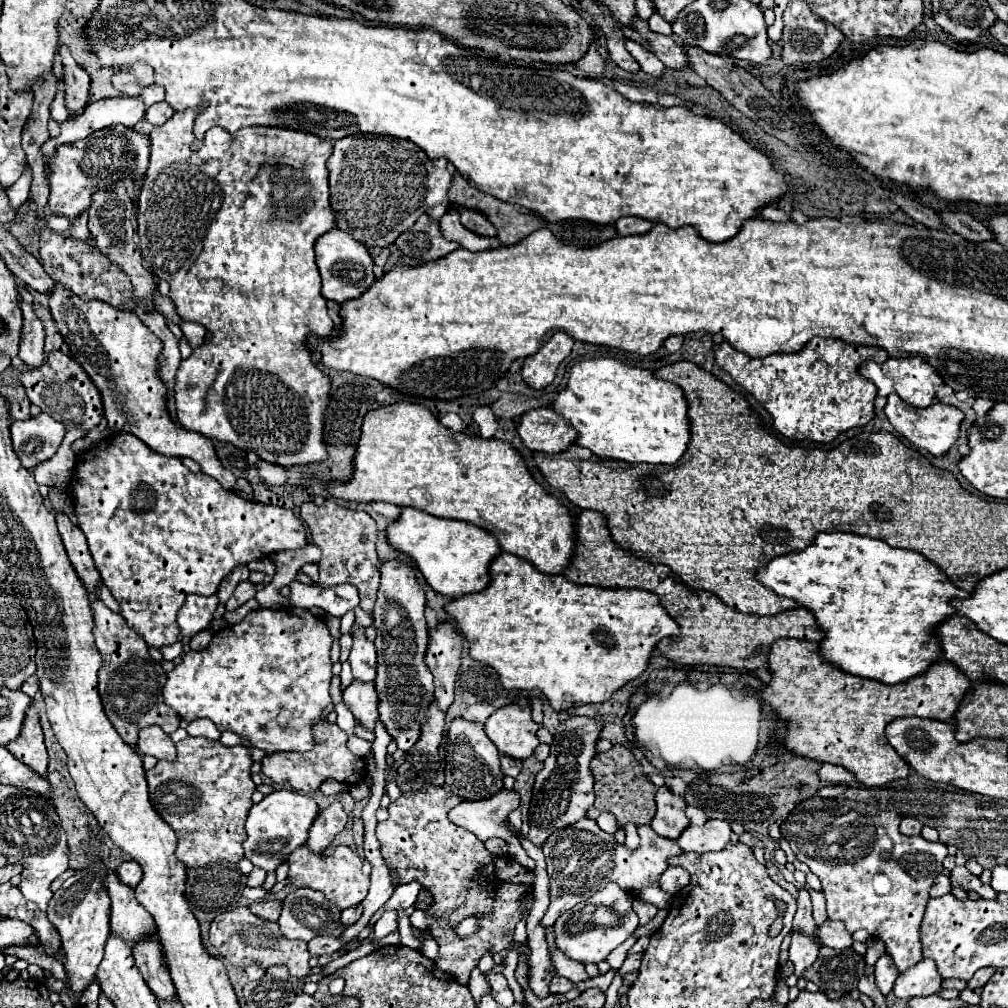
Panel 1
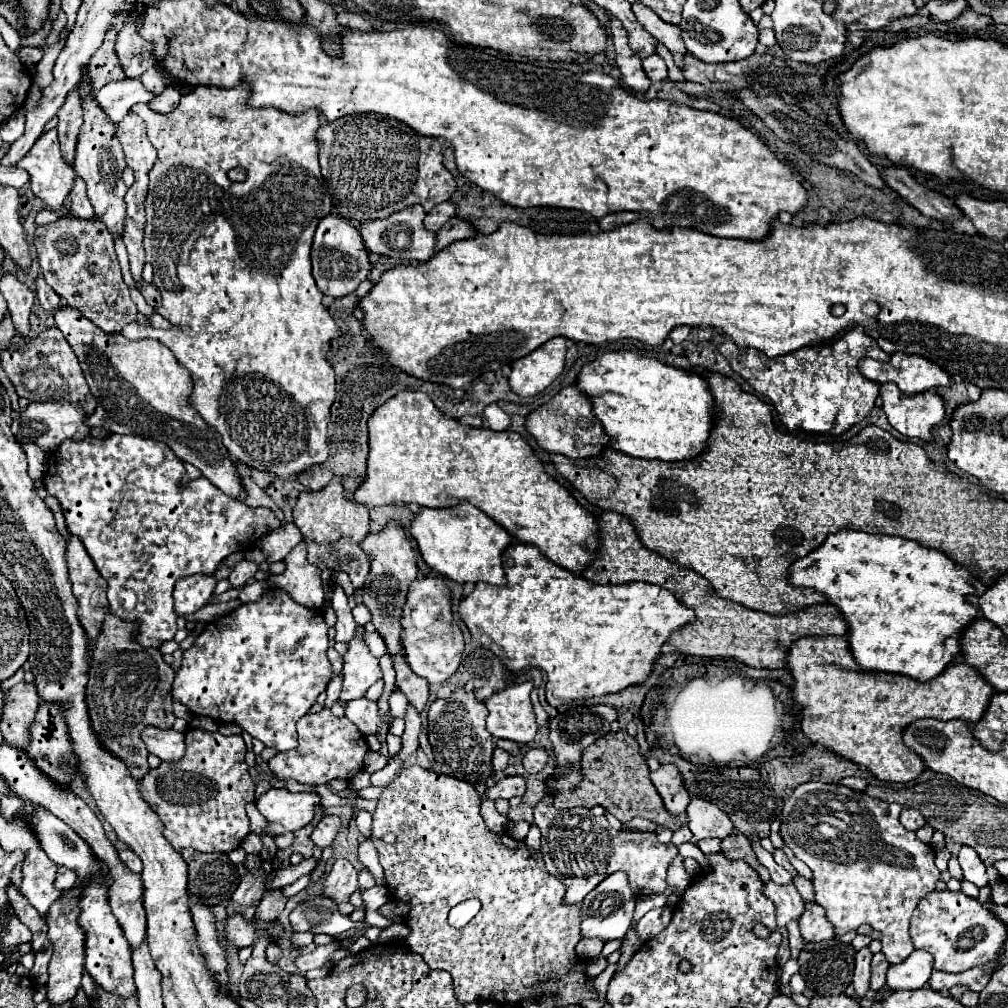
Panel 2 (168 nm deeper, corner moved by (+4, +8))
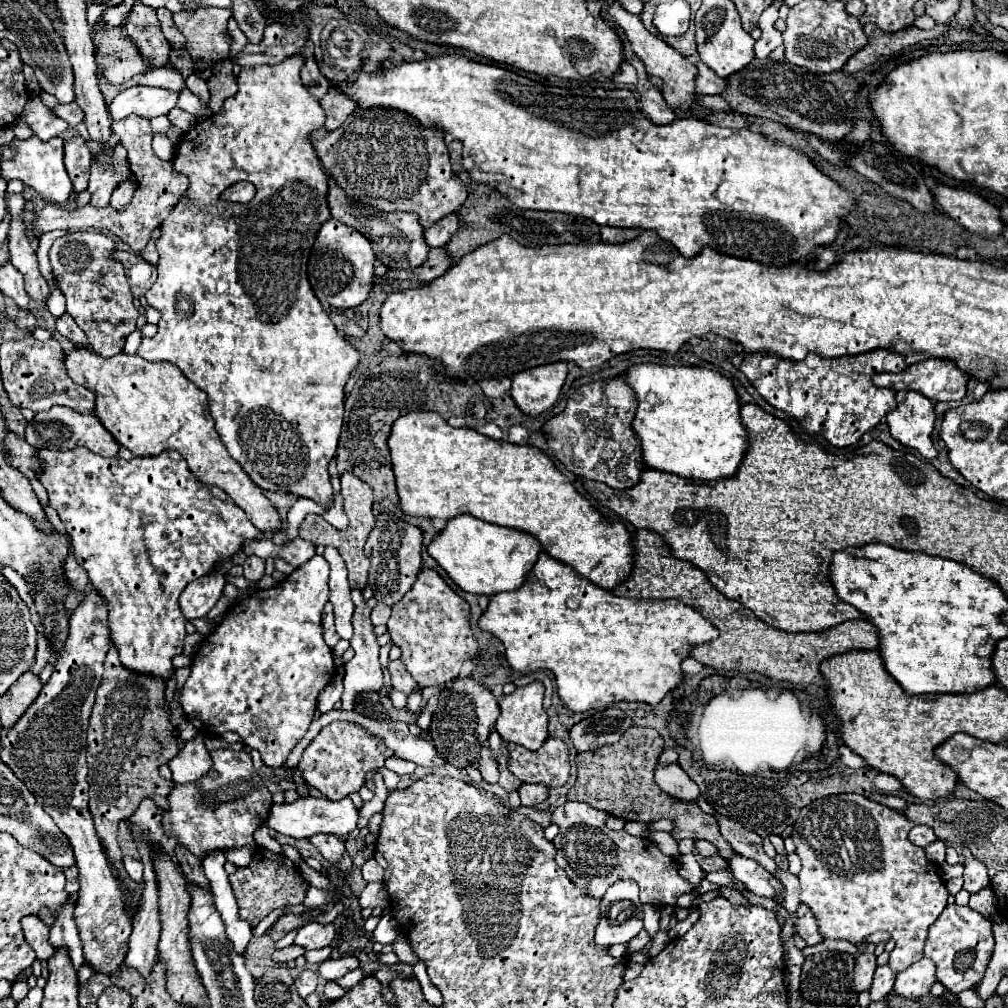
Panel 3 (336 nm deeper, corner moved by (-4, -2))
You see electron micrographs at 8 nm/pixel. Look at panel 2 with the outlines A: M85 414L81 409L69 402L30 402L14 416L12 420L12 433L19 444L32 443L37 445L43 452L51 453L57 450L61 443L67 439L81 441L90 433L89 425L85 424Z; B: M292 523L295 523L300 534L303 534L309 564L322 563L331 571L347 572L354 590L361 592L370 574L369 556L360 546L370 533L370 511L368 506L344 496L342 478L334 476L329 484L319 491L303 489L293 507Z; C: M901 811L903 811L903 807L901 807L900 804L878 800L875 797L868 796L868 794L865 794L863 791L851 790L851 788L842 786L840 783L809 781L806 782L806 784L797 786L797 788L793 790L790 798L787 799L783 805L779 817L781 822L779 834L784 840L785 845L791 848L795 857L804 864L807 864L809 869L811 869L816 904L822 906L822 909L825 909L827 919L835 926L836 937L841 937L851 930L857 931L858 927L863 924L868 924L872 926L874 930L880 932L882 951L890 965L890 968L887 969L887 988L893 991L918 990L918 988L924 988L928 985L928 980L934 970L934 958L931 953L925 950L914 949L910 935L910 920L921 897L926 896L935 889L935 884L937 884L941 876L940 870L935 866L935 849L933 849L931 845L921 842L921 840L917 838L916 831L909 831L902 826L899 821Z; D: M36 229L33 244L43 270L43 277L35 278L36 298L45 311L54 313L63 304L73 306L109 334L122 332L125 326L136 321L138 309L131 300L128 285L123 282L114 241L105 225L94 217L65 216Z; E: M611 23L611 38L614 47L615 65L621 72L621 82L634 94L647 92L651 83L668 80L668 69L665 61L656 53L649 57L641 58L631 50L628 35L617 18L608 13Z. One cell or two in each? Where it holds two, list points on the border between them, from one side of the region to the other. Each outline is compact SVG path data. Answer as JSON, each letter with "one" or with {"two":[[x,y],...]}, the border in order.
{"A":"one","B":"one","C":{"two":[[913,948],[908,956],[890,965]]},"D":{"two":[[43,276],[44,281],[63,303]]},"E":{"two":[[642,58],[642,70],[652,82]]}}

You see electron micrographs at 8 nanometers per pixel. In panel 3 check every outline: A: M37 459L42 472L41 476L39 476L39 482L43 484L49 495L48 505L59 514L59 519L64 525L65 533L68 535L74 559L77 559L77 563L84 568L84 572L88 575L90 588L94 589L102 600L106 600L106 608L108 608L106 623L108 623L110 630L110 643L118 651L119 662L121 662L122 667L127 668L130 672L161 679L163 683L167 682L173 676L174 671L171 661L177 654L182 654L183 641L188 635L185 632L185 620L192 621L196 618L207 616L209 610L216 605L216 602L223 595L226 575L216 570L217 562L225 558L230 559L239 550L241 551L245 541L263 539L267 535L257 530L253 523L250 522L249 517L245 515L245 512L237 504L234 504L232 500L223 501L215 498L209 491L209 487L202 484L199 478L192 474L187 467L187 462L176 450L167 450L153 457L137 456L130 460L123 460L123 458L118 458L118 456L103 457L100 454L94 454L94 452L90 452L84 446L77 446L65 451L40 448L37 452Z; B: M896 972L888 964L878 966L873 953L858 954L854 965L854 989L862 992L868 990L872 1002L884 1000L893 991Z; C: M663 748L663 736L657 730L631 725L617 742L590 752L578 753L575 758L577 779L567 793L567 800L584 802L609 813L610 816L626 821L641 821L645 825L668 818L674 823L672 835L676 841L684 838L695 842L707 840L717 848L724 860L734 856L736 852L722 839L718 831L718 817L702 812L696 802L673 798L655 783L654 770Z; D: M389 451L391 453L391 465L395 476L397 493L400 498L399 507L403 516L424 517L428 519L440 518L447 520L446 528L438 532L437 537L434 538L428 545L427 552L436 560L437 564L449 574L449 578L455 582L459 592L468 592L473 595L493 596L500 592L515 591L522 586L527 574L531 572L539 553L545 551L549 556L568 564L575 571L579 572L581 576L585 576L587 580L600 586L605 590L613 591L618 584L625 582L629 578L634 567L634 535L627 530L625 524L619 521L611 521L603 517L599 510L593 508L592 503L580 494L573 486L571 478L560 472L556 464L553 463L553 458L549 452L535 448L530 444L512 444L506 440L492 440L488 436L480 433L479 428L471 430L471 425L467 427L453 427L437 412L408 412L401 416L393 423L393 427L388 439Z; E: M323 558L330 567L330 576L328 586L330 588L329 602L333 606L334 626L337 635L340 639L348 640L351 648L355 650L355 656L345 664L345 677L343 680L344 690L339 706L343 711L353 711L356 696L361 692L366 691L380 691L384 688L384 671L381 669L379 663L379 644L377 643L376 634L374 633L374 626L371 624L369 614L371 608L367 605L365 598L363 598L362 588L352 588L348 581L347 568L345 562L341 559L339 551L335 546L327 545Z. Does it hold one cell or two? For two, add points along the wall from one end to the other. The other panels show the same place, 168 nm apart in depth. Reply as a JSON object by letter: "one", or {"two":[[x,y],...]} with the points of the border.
{"A":{"two":[[215,569],[193,579],[178,595],[179,609],[186,618]]},"B":{"two":[[877,964],[872,975],[869,990]]},"C":"one","D":{"two":[[447,521],[461,513],[469,513],[491,523],[526,531],[538,541],[543,549]]},"E":{"two":[[352,589],[351,601],[353,612],[350,621],[352,635],[348,640]]}}

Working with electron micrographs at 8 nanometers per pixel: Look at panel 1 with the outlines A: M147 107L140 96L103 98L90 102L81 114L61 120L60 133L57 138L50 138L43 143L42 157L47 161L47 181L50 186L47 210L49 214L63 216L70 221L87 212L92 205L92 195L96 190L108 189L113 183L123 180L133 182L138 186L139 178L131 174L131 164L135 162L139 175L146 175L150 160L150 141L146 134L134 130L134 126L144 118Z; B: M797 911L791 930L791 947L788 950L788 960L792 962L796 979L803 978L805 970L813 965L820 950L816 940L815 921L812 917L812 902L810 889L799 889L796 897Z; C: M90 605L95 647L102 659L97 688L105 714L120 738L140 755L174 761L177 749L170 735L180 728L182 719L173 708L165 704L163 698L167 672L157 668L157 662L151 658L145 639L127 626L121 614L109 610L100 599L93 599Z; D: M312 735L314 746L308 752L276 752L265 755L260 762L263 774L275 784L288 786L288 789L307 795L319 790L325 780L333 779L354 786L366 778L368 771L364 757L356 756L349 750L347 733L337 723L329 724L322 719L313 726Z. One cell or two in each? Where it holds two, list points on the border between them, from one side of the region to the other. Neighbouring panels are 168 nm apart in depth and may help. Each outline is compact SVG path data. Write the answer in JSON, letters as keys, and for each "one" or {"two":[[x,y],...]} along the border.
{"A":{"two":[[132,128],[114,124],[97,129],[75,141],[64,142],[57,147],[47,162]]},"B":{"two":[[792,929],[801,930],[816,943]]},"C":{"two":[[169,735],[158,725],[146,725],[137,735],[136,749]]},"D":"one"}

